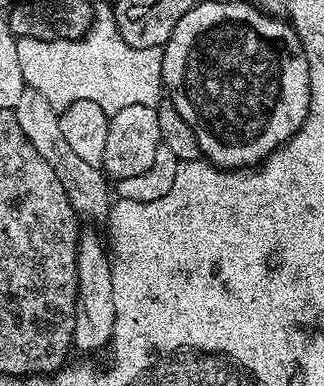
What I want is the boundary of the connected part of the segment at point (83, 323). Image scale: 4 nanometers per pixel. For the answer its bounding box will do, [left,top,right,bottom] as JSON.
[74,230,116,353]

